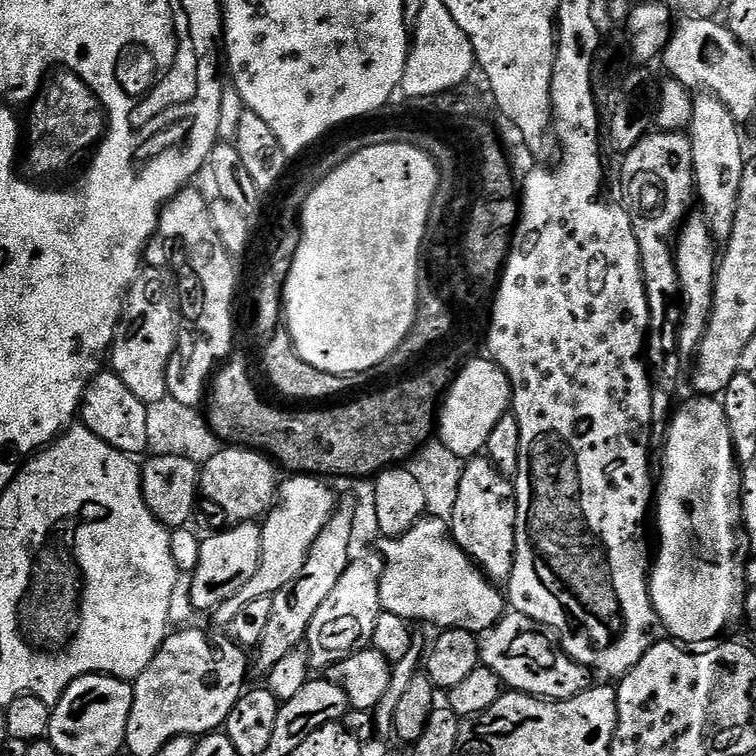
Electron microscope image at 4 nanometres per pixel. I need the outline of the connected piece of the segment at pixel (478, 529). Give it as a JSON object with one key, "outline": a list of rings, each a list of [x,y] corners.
{"outline":[[[472,458],[465,463],[464,473],[458,482],[458,498],[450,517],[450,535],[491,583],[500,586],[510,578],[516,549],[516,493],[509,477],[503,476],[487,458]]]}

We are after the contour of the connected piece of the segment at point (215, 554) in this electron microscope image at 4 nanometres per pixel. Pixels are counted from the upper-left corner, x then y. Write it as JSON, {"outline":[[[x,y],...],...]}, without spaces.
{"outline":[[[256,522],[232,524],[225,532],[216,532],[208,537],[205,535],[200,541],[198,566],[190,573],[189,602],[198,611],[211,613],[229,601],[236,594],[241,581],[249,580],[254,570],[258,570],[261,550],[260,524]]]}

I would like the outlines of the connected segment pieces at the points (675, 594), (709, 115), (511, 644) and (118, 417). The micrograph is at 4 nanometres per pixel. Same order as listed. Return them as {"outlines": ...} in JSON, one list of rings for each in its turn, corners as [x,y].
{"outlines":[[[[700,396],[696,400],[688,400],[684,405],[673,411],[667,425],[668,433],[664,436],[664,449],[660,452],[660,468],[658,483],[654,488],[654,532],[660,535],[660,549],[655,549],[654,563],[650,568],[648,578],[648,593],[656,611],[657,621],[669,632],[673,641],[684,646],[704,646],[716,642],[736,619],[743,617],[746,612],[746,583],[744,580],[745,553],[742,551],[742,541],[745,539],[742,506],[740,505],[741,465],[736,462],[736,455],[730,438],[730,428],[726,426],[726,414],[719,399],[711,396]]],[[[700,94],[692,101],[692,120],[686,132],[692,142],[692,175],[694,192],[704,203],[702,215],[712,231],[713,241],[726,242],[730,230],[734,230],[734,214],[738,206],[738,194],[742,186],[742,174],[746,163],[746,151],[740,141],[741,125],[730,110],[716,96]]],[[[509,611],[501,616],[495,626],[479,637],[478,643],[479,663],[495,674],[505,689],[513,692],[524,692],[542,700],[569,700],[589,683],[589,673],[565,656],[533,620],[520,612]]],[[[101,370],[96,377],[88,382],[84,391],[84,400],[80,404],[78,413],[79,423],[87,426],[102,442],[114,446],[119,452],[135,457],[136,452],[149,451],[147,438],[147,410],[148,405],[143,404],[126,387],[126,382],[118,378],[111,370]]]]}

